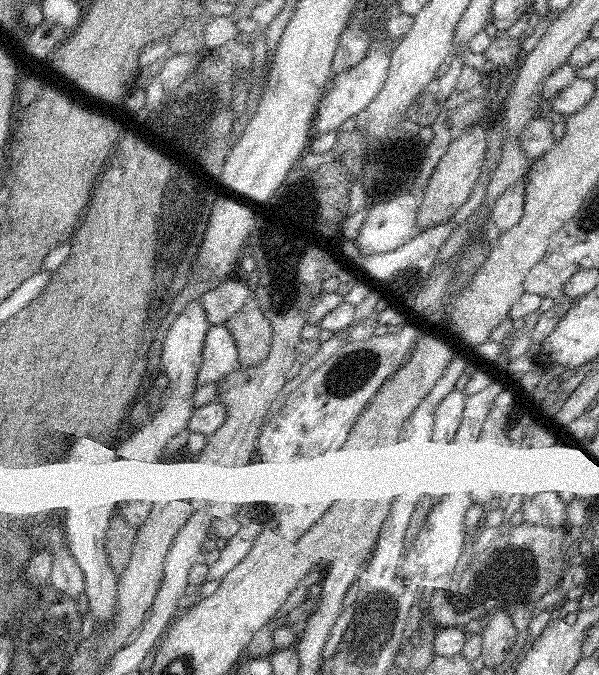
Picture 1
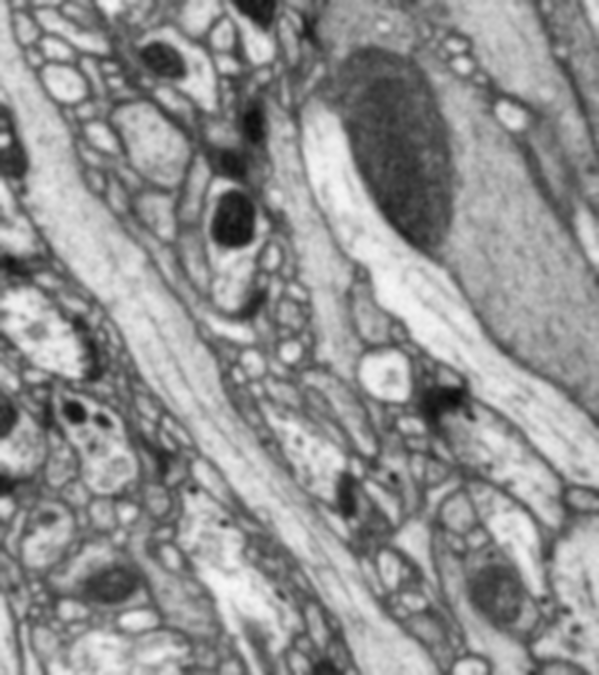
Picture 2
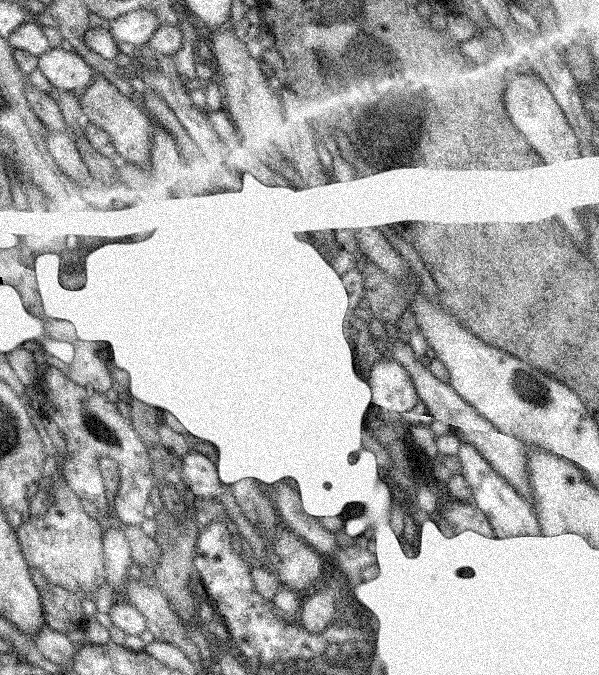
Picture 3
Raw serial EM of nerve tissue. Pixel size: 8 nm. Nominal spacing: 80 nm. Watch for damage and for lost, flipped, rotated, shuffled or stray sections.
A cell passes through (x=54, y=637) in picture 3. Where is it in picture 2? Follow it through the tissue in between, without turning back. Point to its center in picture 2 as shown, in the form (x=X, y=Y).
(x=33, y=673)

